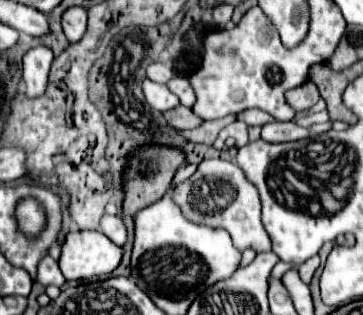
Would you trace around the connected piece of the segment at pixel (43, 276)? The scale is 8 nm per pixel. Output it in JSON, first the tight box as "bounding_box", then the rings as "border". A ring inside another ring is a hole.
{"bounding_box":[36,257,66,287],"border":[[[44,257],[44,259],[38,263],[36,281],[42,283],[42,285],[56,285],[56,287],[62,287],[62,285],[66,283],[64,275],[60,273],[58,263],[56,263],[52,257]]]}

